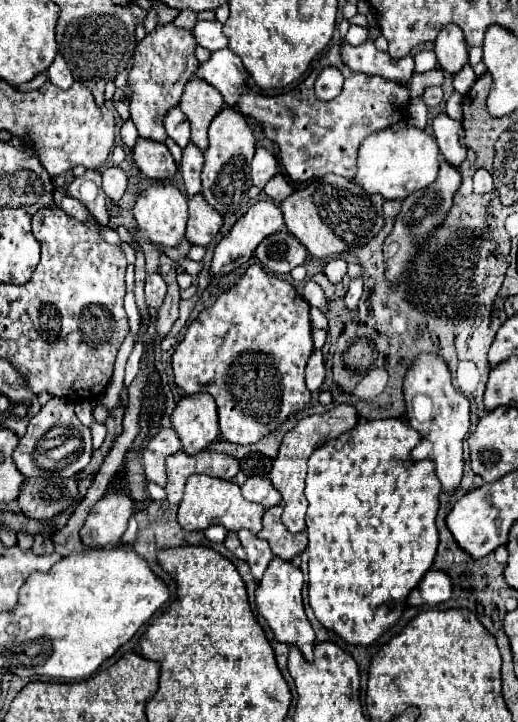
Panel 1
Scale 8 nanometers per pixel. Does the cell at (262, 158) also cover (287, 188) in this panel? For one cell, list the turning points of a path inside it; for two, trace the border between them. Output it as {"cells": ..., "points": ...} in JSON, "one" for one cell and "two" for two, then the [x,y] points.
{"cells":"two","points":[[263,190],[266,187],[266,184],[280,170]]}

